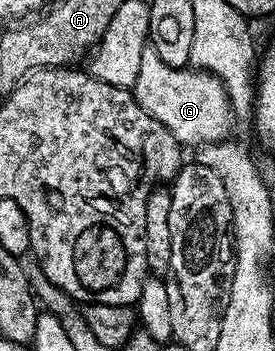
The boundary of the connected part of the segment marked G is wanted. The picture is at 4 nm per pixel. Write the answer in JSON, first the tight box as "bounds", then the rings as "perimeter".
{"bounds":[132,50,232,146],"perimeter":[[[152,50],[140,58],[140,70],[132,89],[134,98],[145,112],[152,114],[174,135],[183,146],[205,146],[227,139],[230,132],[232,109],[230,99],[220,82],[211,72],[203,72],[193,66],[173,68],[168,66]]]}

